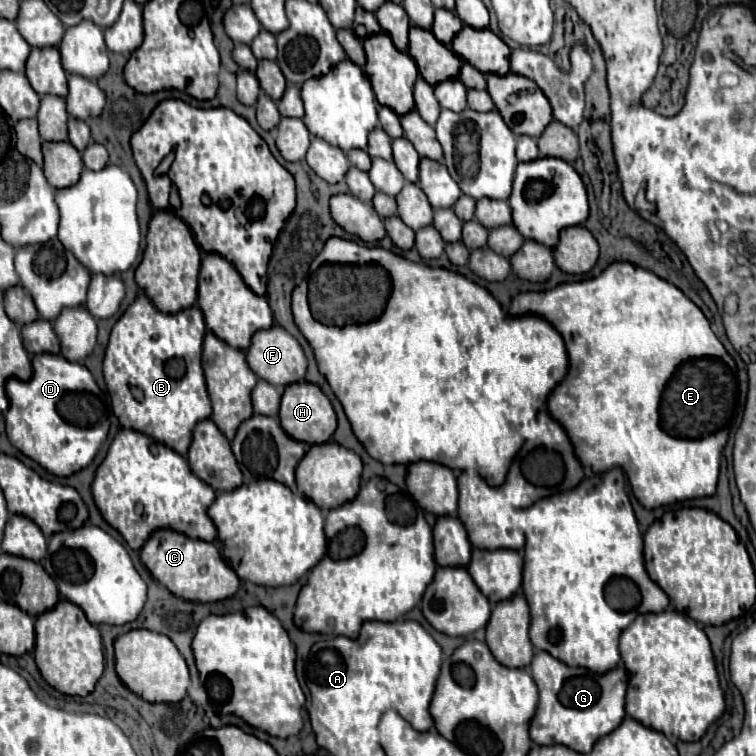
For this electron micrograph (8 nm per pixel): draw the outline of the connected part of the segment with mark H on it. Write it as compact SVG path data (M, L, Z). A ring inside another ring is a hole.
M298 382L298 384L290 384L286 386L284 394L282 394L282 404L280 404L280 424L284 428L284 432L298 440L298 442L306 442L306 444L322 444L326 442L334 430L336 430L336 414L334 408L330 404L330 400L324 396L324 392L310 382Z

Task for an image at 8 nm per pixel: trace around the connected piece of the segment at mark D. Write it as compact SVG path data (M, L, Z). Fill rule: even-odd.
M36 354L32 358L32 368L34 368L34 374L28 382L22 382L16 378L10 378L6 382L6 394L10 398L10 408L4 414L8 438L22 454L36 460L48 472L56 476L76 474L92 462L100 444L108 436L110 420L108 420L104 394L94 382L86 366L66 360L62 354Z

